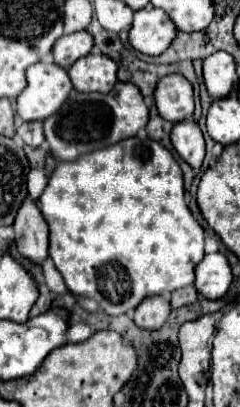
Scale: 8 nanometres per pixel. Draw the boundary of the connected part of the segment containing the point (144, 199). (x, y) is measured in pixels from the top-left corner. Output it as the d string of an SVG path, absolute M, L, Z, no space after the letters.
M128 138L122 140L118 144L106 146L102 150L94 150L90 154L80 156L74 162L60 162L56 166L56 170L52 172L48 186L44 188L40 200L40 212L44 216L44 220L50 226L50 258L54 262L54 266L58 268L58 272L62 274L66 286L74 292L74 294L82 294L86 298L94 298L98 300L98 304L106 310L106 314L110 316L118 316L124 314L132 308L136 308L144 298L152 296L152 294L170 294L178 288L184 288L188 284L194 282L194 268L196 264L204 258L204 230L202 226L194 220L192 212L188 210L186 202L184 202L184 186L182 186L182 170L178 166L178 162L174 160L172 152L166 150L160 142L154 140L140 140L140 138Z

